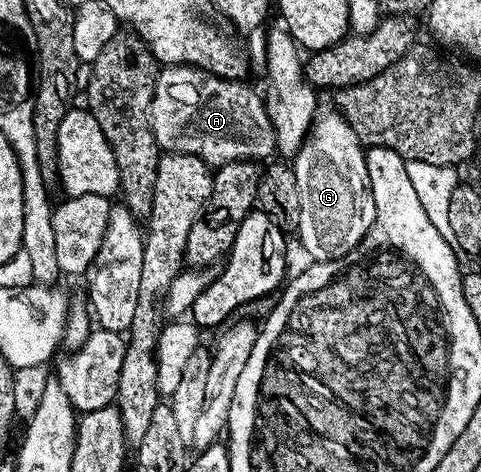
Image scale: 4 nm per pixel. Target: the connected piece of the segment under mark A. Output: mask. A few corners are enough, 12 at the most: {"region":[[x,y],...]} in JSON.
{"region":[[199,67],[159,72],[161,152],[209,165],[276,148],[263,98]]}

